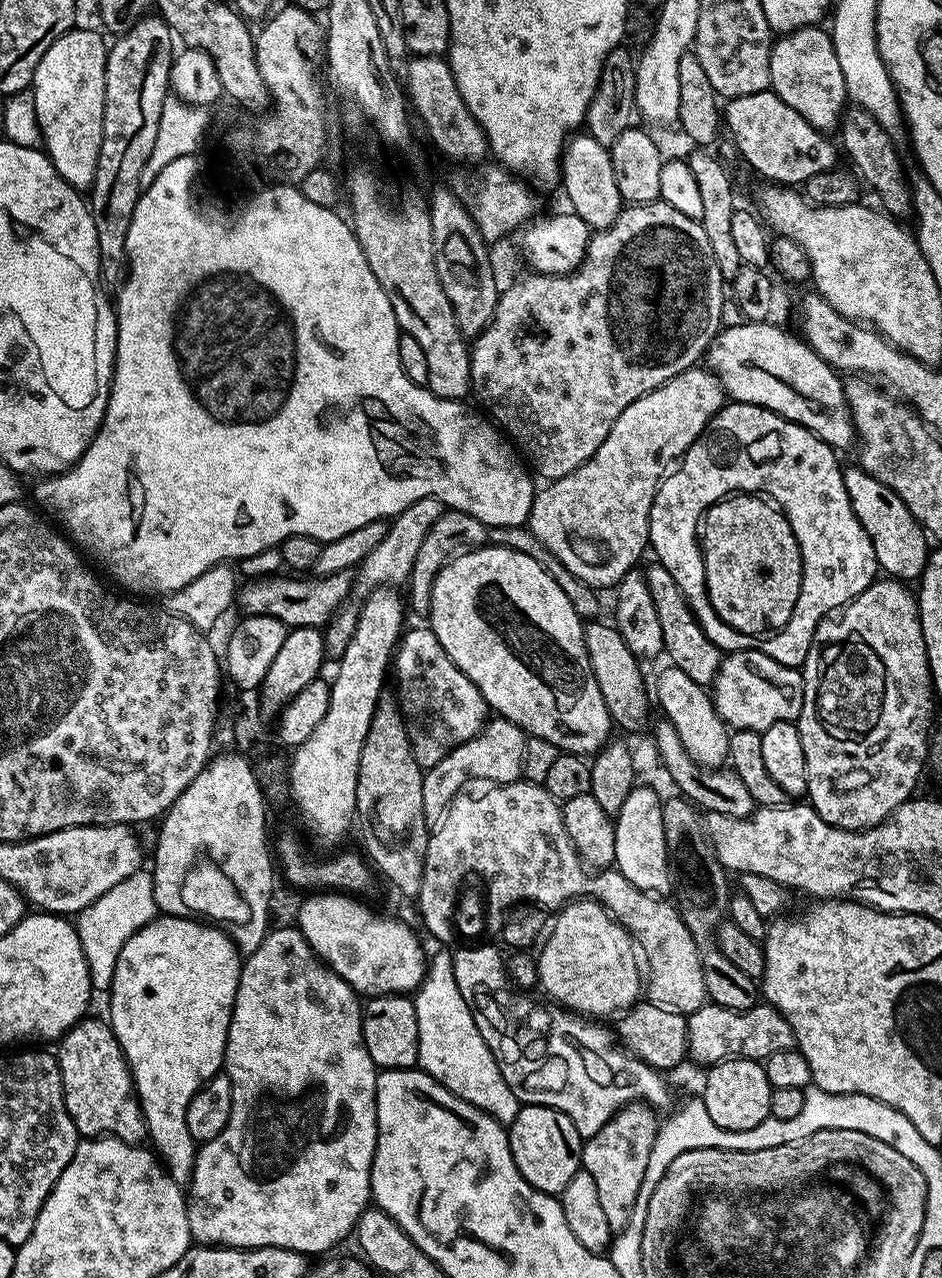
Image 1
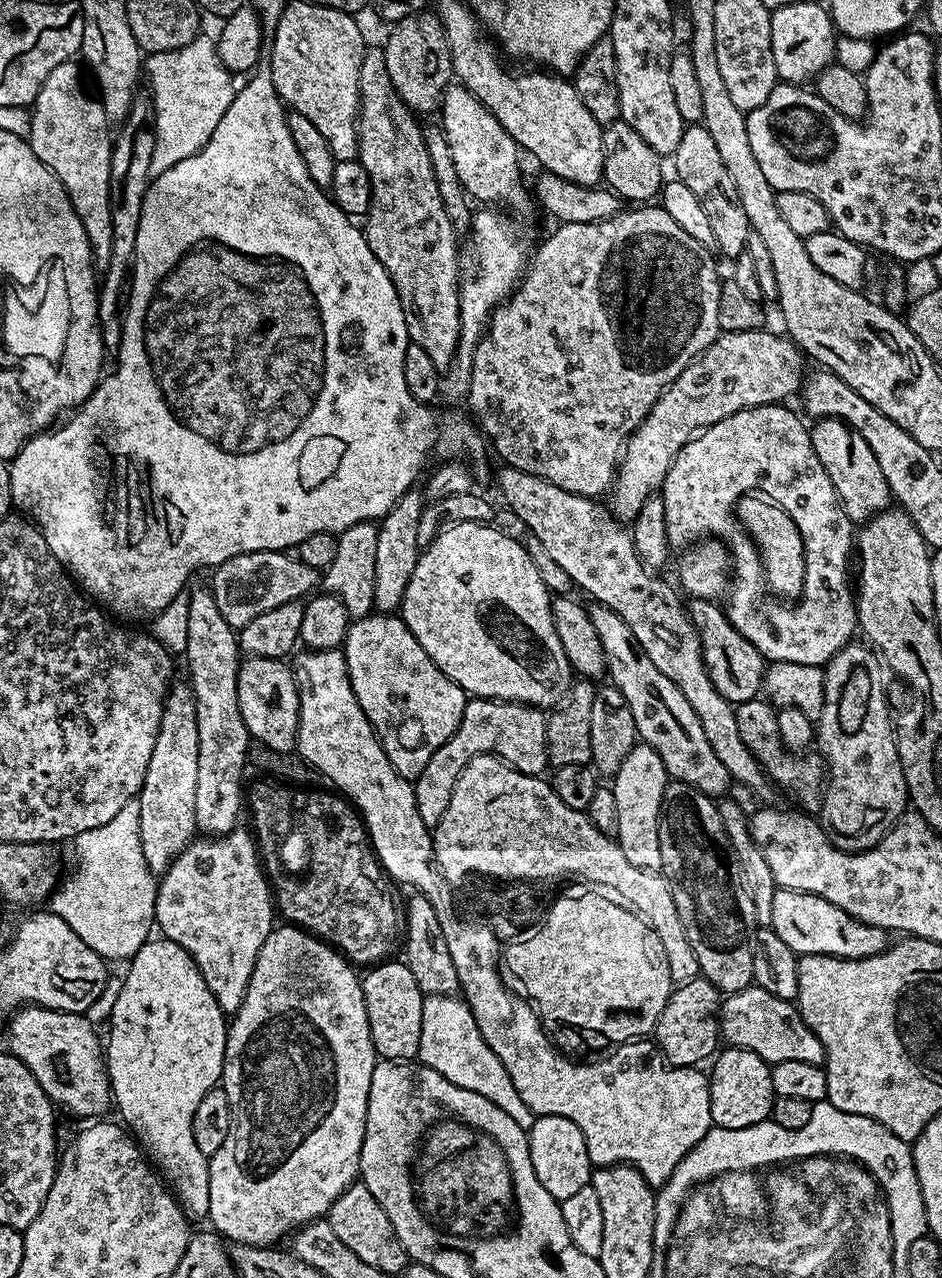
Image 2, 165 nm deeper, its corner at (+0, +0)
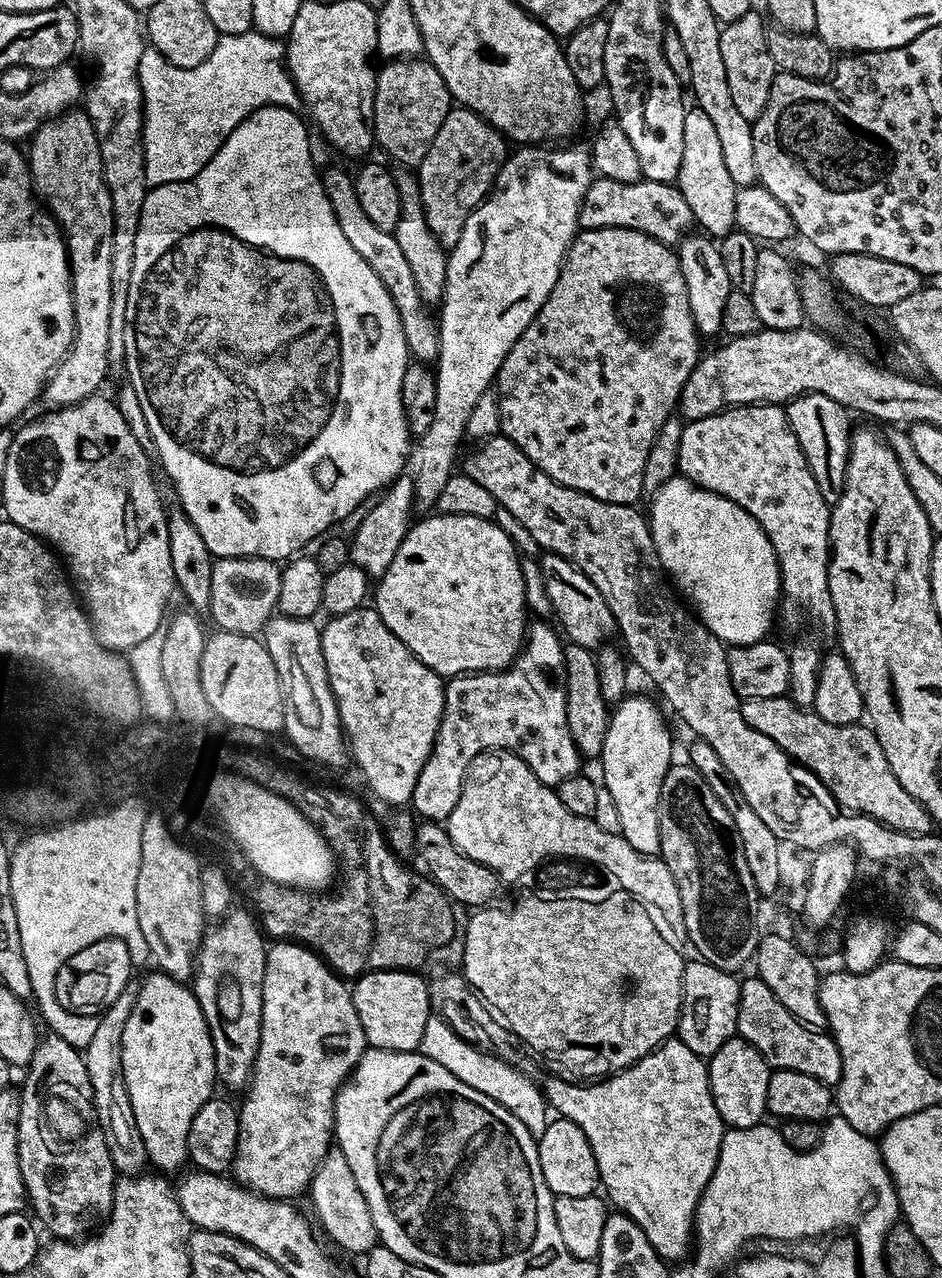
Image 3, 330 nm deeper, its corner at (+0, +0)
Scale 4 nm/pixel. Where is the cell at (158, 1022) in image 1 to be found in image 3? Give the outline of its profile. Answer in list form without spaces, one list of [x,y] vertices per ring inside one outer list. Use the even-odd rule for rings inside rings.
[[[153,971],[153,976],[148,976],[140,984],[140,993],[134,1002],[134,1010],[130,1010],[130,1018],[126,1018],[126,1030],[122,1030],[122,1070],[126,1078],[126,1090],[130,1094],[130,1106],[134,1106],[134,1122],[138,1126],[138,1134],[144,1143],[144,1149],[148,1155],[148,1164],[161,1173],[179,1173],[183,1164],[189,1163],[188,1135],[190,1134],[190,1122],[194,1122],[194,1114],[202,1110],[206,1101],[213,1099],[212,1084],[217,1083],[216,1067],[214,1066],[214,1042],[210,1038],[210,1030],[206,1026],[206,1018],[200,1009],[200,1003],[196,1000],[196,993],[187,983],[175,980],[173,976],[166,976],[163,972]]]

